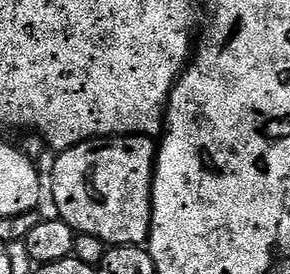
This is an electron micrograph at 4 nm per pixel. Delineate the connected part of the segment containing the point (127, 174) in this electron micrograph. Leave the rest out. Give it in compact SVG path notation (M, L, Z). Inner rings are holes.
M109 136L97 140L86 140L83 144L78 144L72 148L67 148L64 152L58 153L54 157L55 165L51 168L51 184L49 180L49 196L55 199L55 208L58 219L64 220L70 228L75 229L76 233L84 232L93 234L93 238L101 238L108 246L117 244L138 244L140 246L148 243L151 235L151 191L155 181L155 162L157 159L157 144L149 136Z

